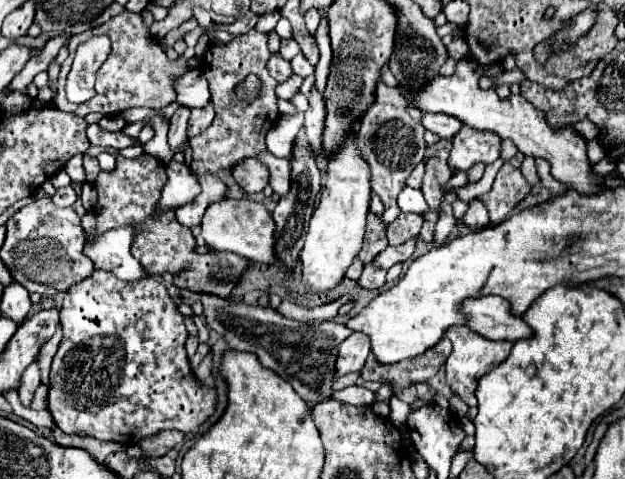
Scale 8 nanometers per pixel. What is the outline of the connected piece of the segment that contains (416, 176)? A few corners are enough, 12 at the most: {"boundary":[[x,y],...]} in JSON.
{"boundary":[[421,162],[408,177],[406,185],[414,189],[421,187],[425,163]]}

